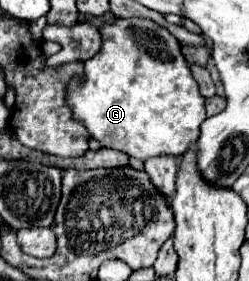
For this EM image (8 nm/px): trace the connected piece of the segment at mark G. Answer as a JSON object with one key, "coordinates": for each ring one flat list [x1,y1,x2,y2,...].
{"coordinates":[[114,19,112,25,104,25,102,51,86,61,86,79,74,79,68,87,68,105,78,121,84,121,90,135,98,139,104,147,122,151,130,157,146,161,158,155,184,155,200,135,200,123,206,119,204,103,206,99,198,91,186,59,182,57,178,39,164,27,152,23,150,19]]}

